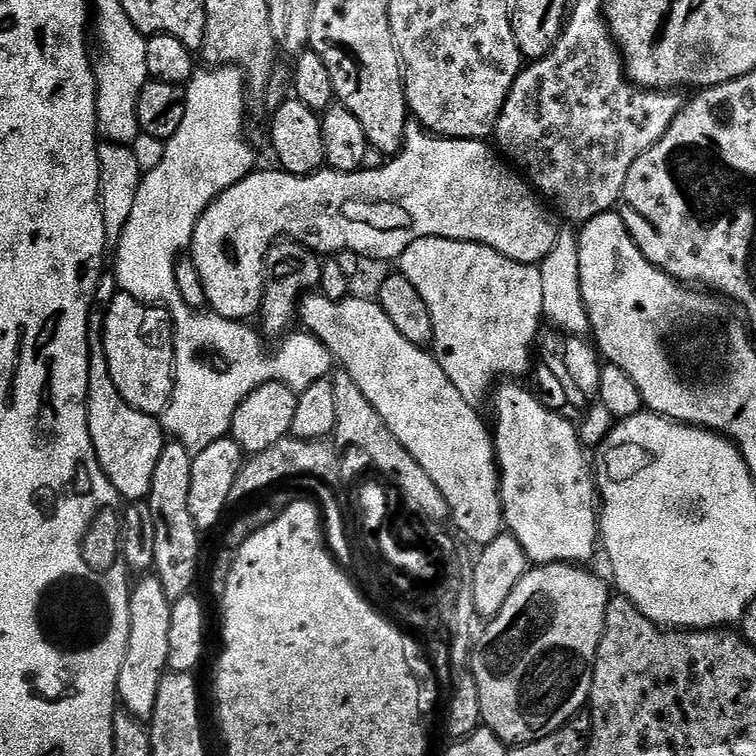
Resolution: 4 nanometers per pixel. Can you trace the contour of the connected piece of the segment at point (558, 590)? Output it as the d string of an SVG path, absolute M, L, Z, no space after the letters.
M541 564L529 567L528 572L518 582L518 586L514 586L514 594L510 594L510 598L506 598L506 606L502 606L502 610L494 619L487 621L485 628L488 629L481 636L479 633L478 643L470 657L470 674L476 679L478 698L482 698L483 727L489 728L497 738L504 741L505 745L529 744L538 738L546 738L550 734L554 734L569 720L576 719L585 711L592 695L592 675L596 665L598 646L604 633L609 599L609 585L604 584L587 567L578 564Z

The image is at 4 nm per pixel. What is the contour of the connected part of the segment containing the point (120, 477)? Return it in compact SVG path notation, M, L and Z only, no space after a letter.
M93 311L88 320L88 425L90 438L98 462L108 481L114 486L124 502L144 502L154 482L154 466L166 443L166 433L161 421L155 416L130 407L118 392L107 368L106 346L104 345L104 315Z

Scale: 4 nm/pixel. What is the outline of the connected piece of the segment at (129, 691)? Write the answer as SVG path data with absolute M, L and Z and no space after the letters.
M148 574L137 580L140 581L137 584L135 581L128 597L130 642L122 662L122 674L118 674L116 694L123 711L129 712L135 720L148 722L154 714L154 702L158 702L158 686L162 686L162 678L169 671L170 614L174 602L166 598L166 590L162 590L162 582L155 575Z

